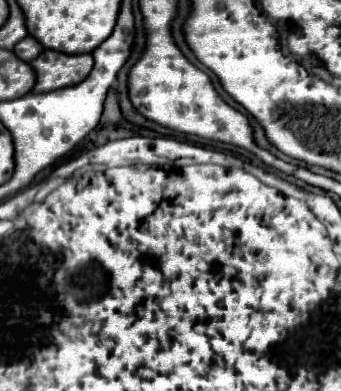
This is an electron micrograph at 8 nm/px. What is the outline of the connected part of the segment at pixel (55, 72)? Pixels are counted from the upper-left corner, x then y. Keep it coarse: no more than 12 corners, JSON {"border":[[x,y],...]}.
{"border":[[44,49],[30,65],[36,89],[70,87],[94,67],[92,55]]}

